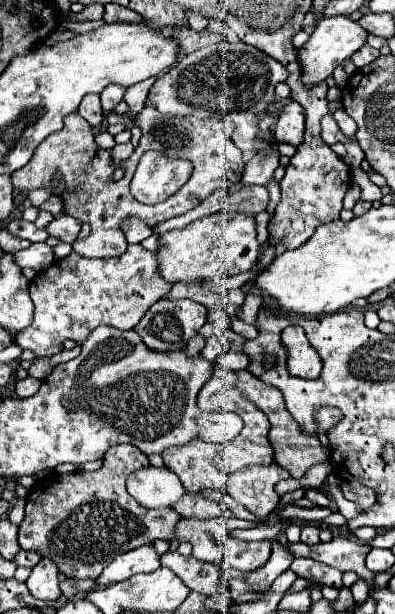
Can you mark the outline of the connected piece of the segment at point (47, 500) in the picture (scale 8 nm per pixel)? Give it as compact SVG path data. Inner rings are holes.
M115 445L105 455L101 469L87 473L87 471L73 471L73 473L49 473L45 479L39 479L33 489L29 491L27 505L25 505L25 519L19 525L19 545L29 551L37 551L43 557L49 557L57 563L59 571L67 577L75 579L95 579L103 573L103 569L121 553L137 549L141 545L151 545L157 539L173 541L175 539L175 525L179 523L181 515L169 509L145 509L141 507L129 493L127 493L127 477L133 471L149 467L149 459L133 445Z

